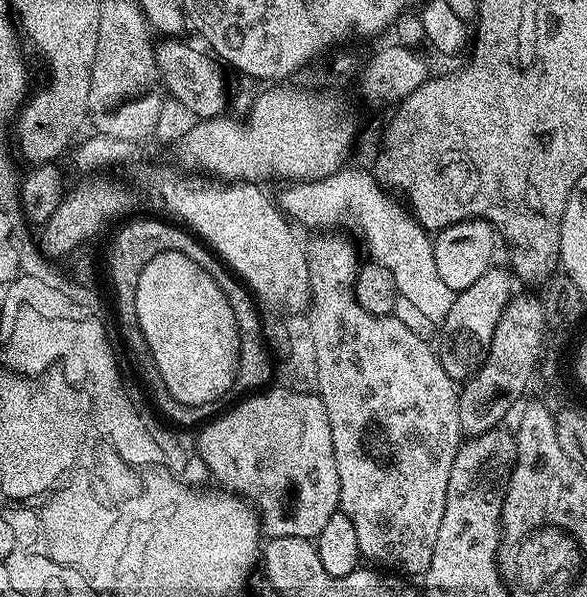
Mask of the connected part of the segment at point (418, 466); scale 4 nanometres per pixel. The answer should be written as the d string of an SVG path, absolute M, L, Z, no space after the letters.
M321 235L313 239L304 248L305 265L308 280L307 316L309 315L309 338L307 343L312 348L315 361L318 363L318 381L316 394L321 396L323 409L327 409L327 421L331 425L331 441L335 449L335 469L339 469L339 493L341 494L340 510L351 517L355 533L359 537L359 549L362 560L376 565L389 573L401 575L424 576L431 565L431 553L435 553L435 537L439 537L439 524L443 522L443 509L447 505L447 477L451 477L451 465L457 456L457 448L463 442L459 425L458 386L455 381L443 373L441 362L437 360L436 350L425 339L420 339L403 320L398 317L378 317L367 313L355 297L355 277L359 266L357 251L349 239L341 235Z

